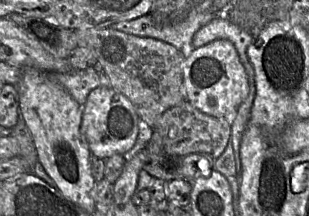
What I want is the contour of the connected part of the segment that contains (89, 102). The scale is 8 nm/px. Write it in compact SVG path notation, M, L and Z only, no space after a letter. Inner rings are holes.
M112 87L93 89L83 106L80 134L91 156L106 159L114 154L124 155L136 143L140 130L140 118L132 102Z

